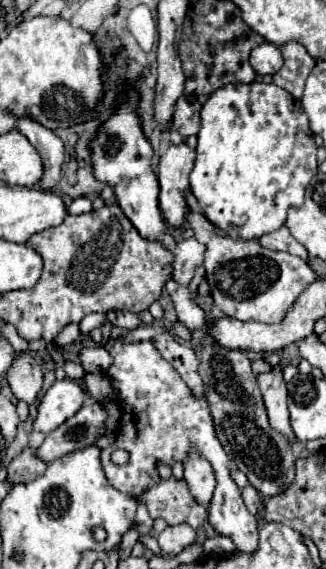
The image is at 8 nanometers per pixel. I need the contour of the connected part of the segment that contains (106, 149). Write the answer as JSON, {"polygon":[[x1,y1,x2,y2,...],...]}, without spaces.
{"polygon":[[128,92,126,104,122,104,114,116,100,126,98,136,92,140,92,164,94,164,94,176,114,188,114,194,118,198,118,206,124,210,126,218,136,226,142,238,148,238,152,242,162,242,168,234,168,226,160,214,158,204,158,178,152,172,152,146,142,134,140,118,136,114,136,92]]}

